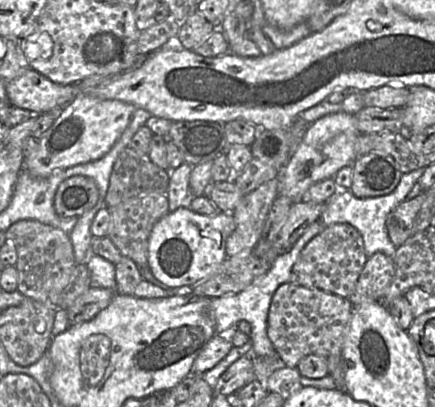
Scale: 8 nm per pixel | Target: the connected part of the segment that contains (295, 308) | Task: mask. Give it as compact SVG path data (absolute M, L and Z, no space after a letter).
M284 283L277 288L271 300L267 335L286 367L295 368L303 357L318 355L326 361L328 375L337 384L336 389L344 390L342 345L351 313L352 304L348 298L317 288Z

